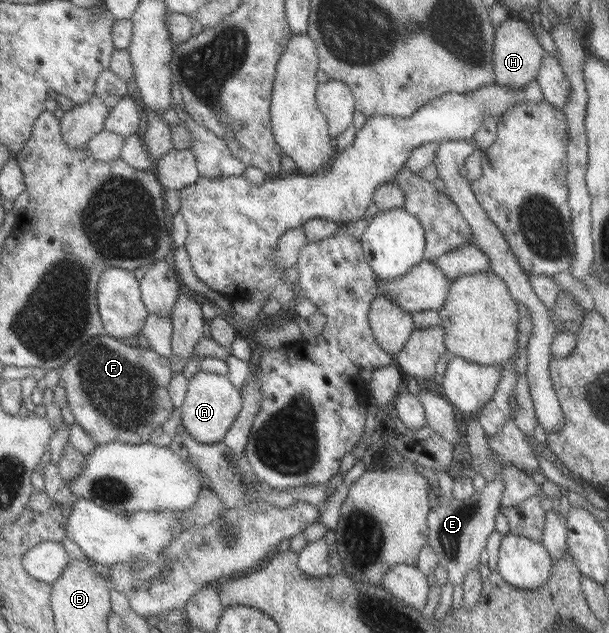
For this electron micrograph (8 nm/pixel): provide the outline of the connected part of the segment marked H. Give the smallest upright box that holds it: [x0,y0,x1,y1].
[491,16,544,88]

